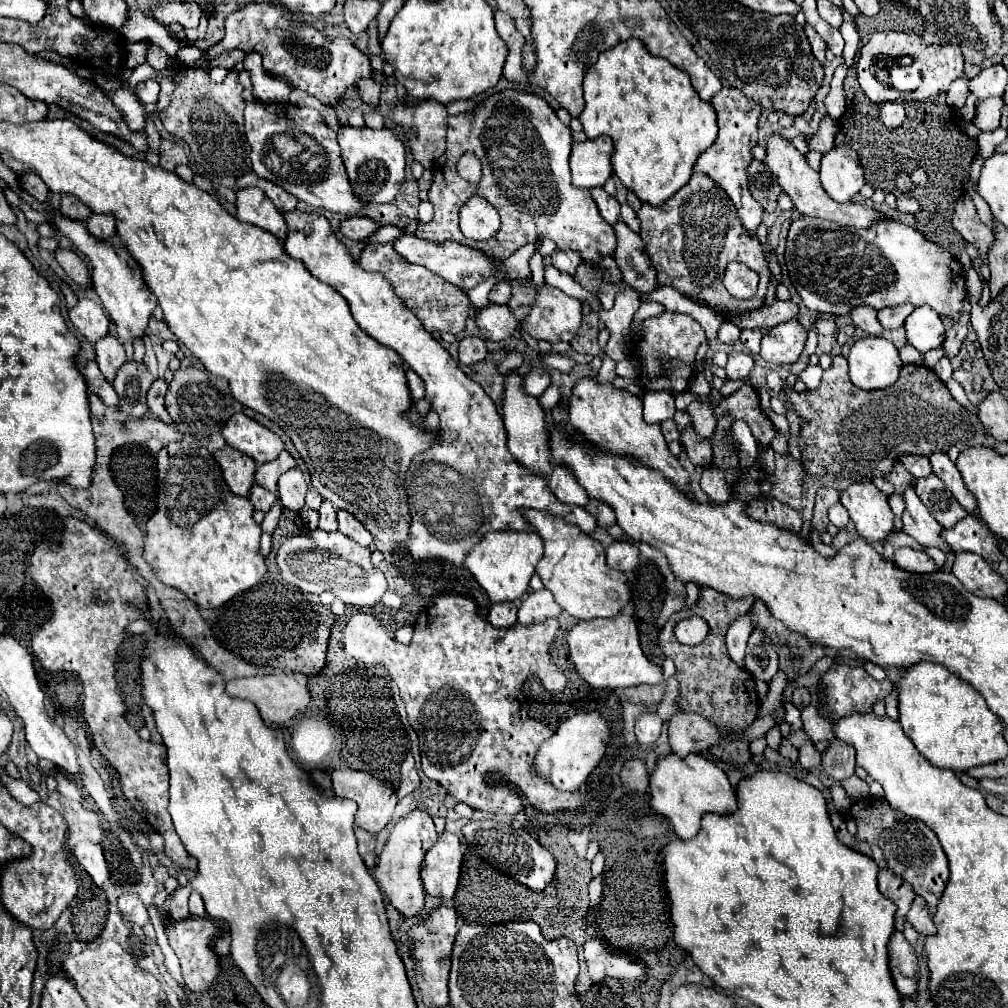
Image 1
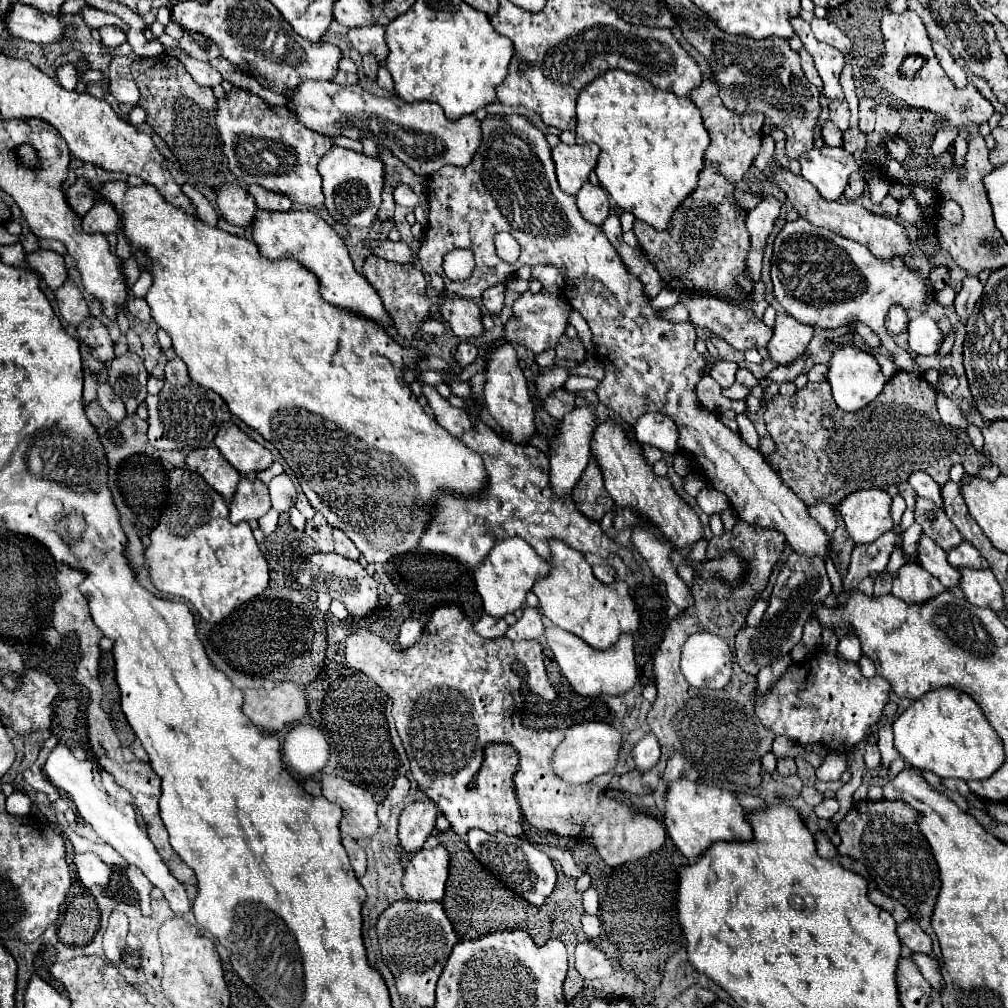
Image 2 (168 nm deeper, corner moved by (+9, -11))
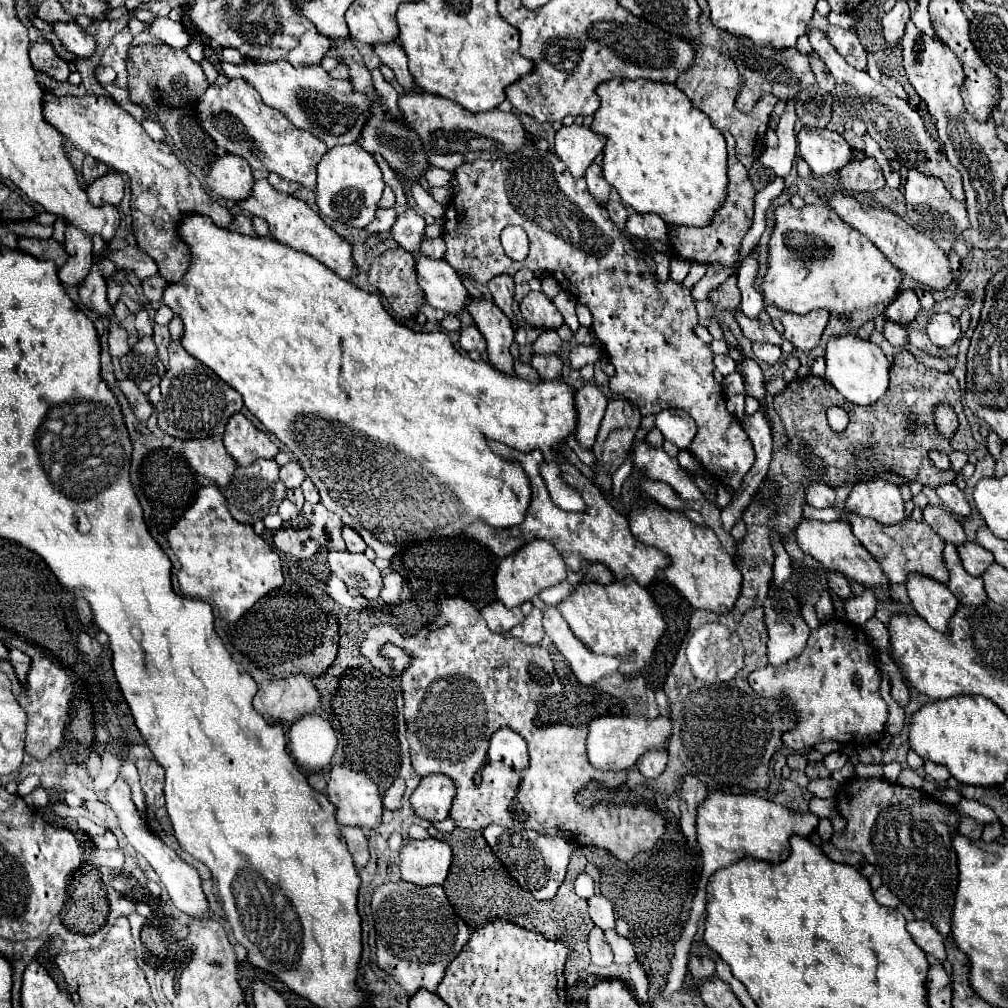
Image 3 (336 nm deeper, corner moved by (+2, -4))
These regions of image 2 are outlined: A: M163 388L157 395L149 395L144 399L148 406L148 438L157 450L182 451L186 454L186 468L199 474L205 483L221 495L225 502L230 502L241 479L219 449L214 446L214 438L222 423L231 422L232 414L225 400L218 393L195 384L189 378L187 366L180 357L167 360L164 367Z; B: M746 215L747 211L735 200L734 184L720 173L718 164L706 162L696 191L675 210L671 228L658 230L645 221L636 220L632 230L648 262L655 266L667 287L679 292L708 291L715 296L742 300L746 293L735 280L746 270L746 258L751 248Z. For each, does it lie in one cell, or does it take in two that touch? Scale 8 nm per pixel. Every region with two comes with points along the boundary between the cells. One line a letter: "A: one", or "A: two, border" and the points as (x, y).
A: two, border (213, 446), (192, 449), (186, 454)
B: one

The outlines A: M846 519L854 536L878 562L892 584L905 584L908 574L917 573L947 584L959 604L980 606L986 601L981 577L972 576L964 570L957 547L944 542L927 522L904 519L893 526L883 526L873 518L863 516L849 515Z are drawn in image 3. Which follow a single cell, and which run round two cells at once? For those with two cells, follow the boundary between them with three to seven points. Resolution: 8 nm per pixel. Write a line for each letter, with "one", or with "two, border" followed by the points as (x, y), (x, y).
A: two, border (947, 543), (941, 552), (941, 557), (948, 573), (947, 583)

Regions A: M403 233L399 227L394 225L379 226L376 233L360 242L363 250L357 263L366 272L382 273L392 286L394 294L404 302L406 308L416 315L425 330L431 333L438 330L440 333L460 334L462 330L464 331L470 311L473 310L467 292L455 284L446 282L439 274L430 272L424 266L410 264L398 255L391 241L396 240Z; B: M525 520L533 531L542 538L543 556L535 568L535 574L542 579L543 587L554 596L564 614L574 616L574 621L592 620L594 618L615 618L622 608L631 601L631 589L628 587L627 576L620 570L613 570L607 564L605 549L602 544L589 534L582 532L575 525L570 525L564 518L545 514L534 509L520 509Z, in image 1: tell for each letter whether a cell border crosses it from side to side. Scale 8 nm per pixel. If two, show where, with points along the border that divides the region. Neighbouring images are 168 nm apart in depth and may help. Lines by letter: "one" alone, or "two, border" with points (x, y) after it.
A: two, border (390, 243), (370, 243), (363, 247)
B: one

